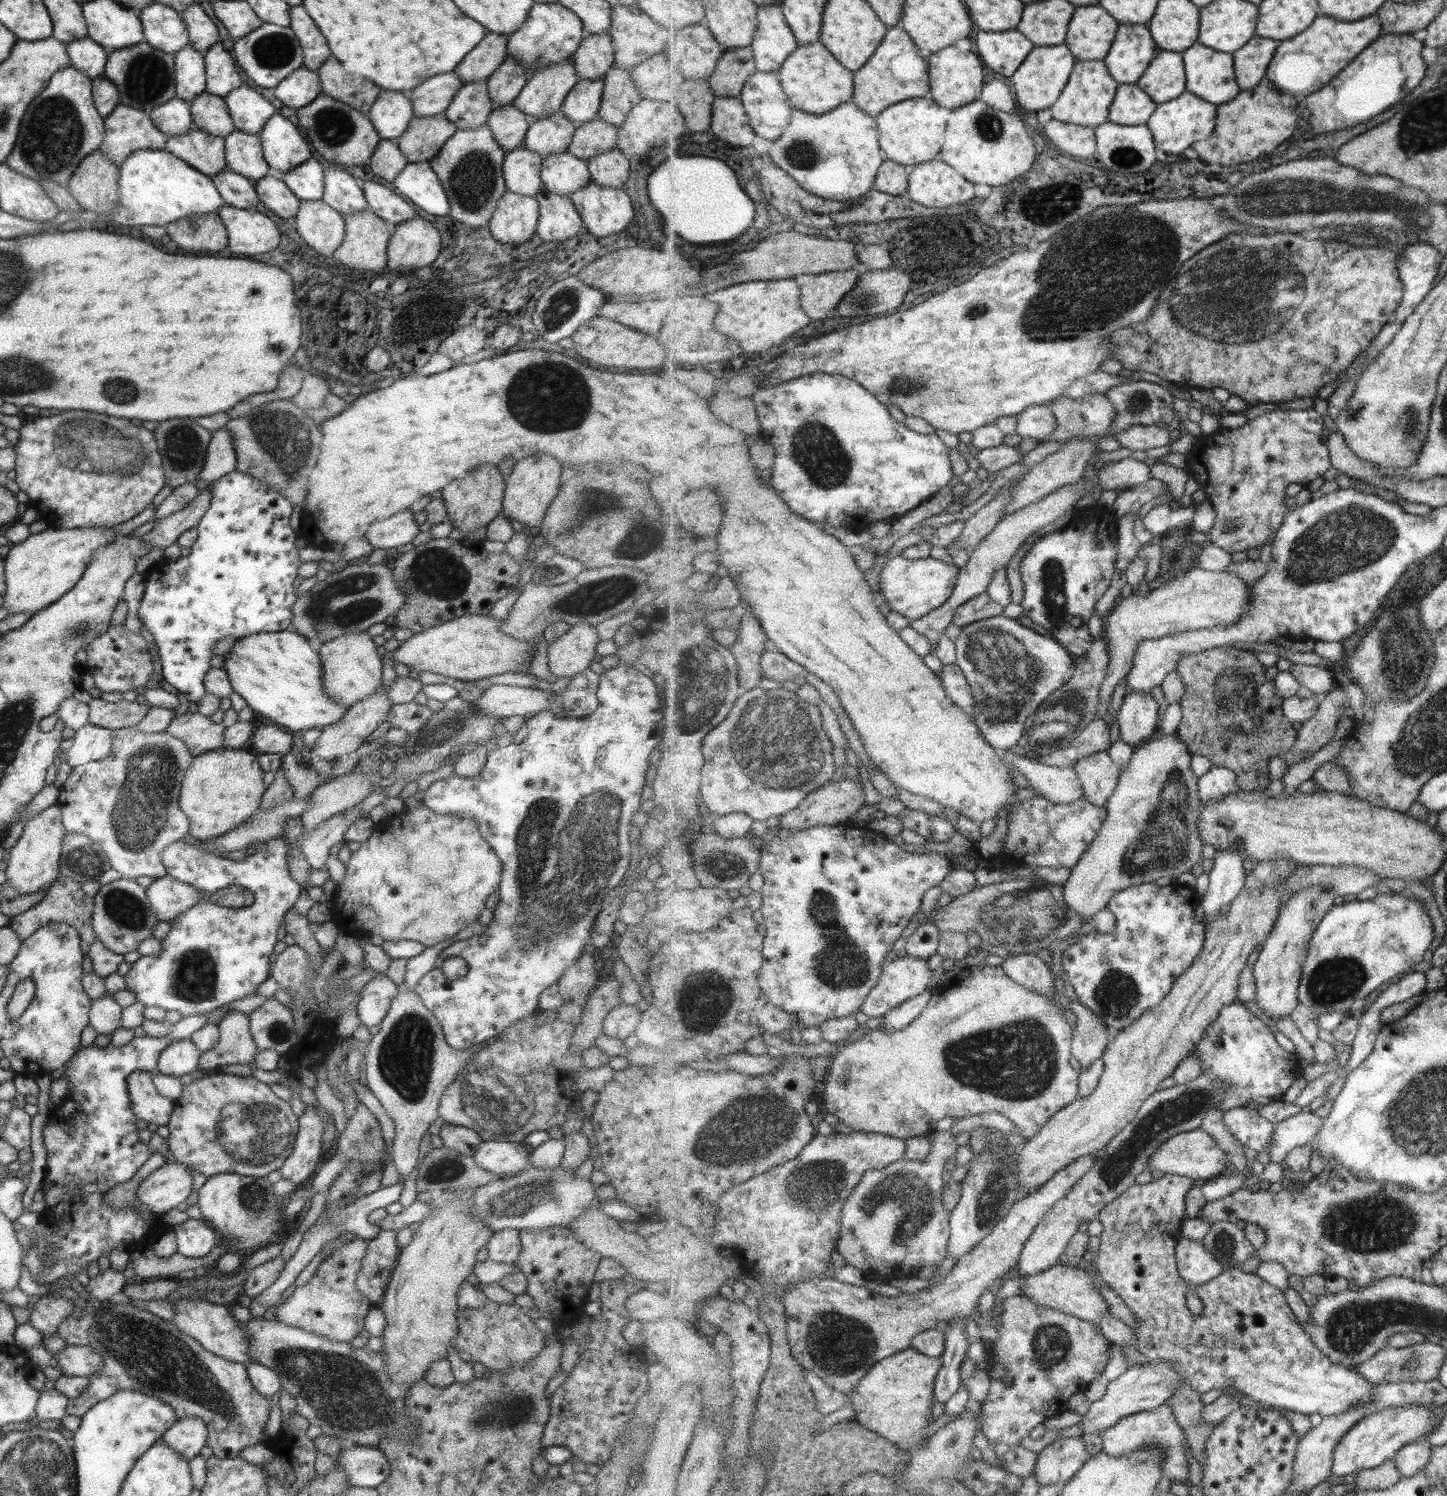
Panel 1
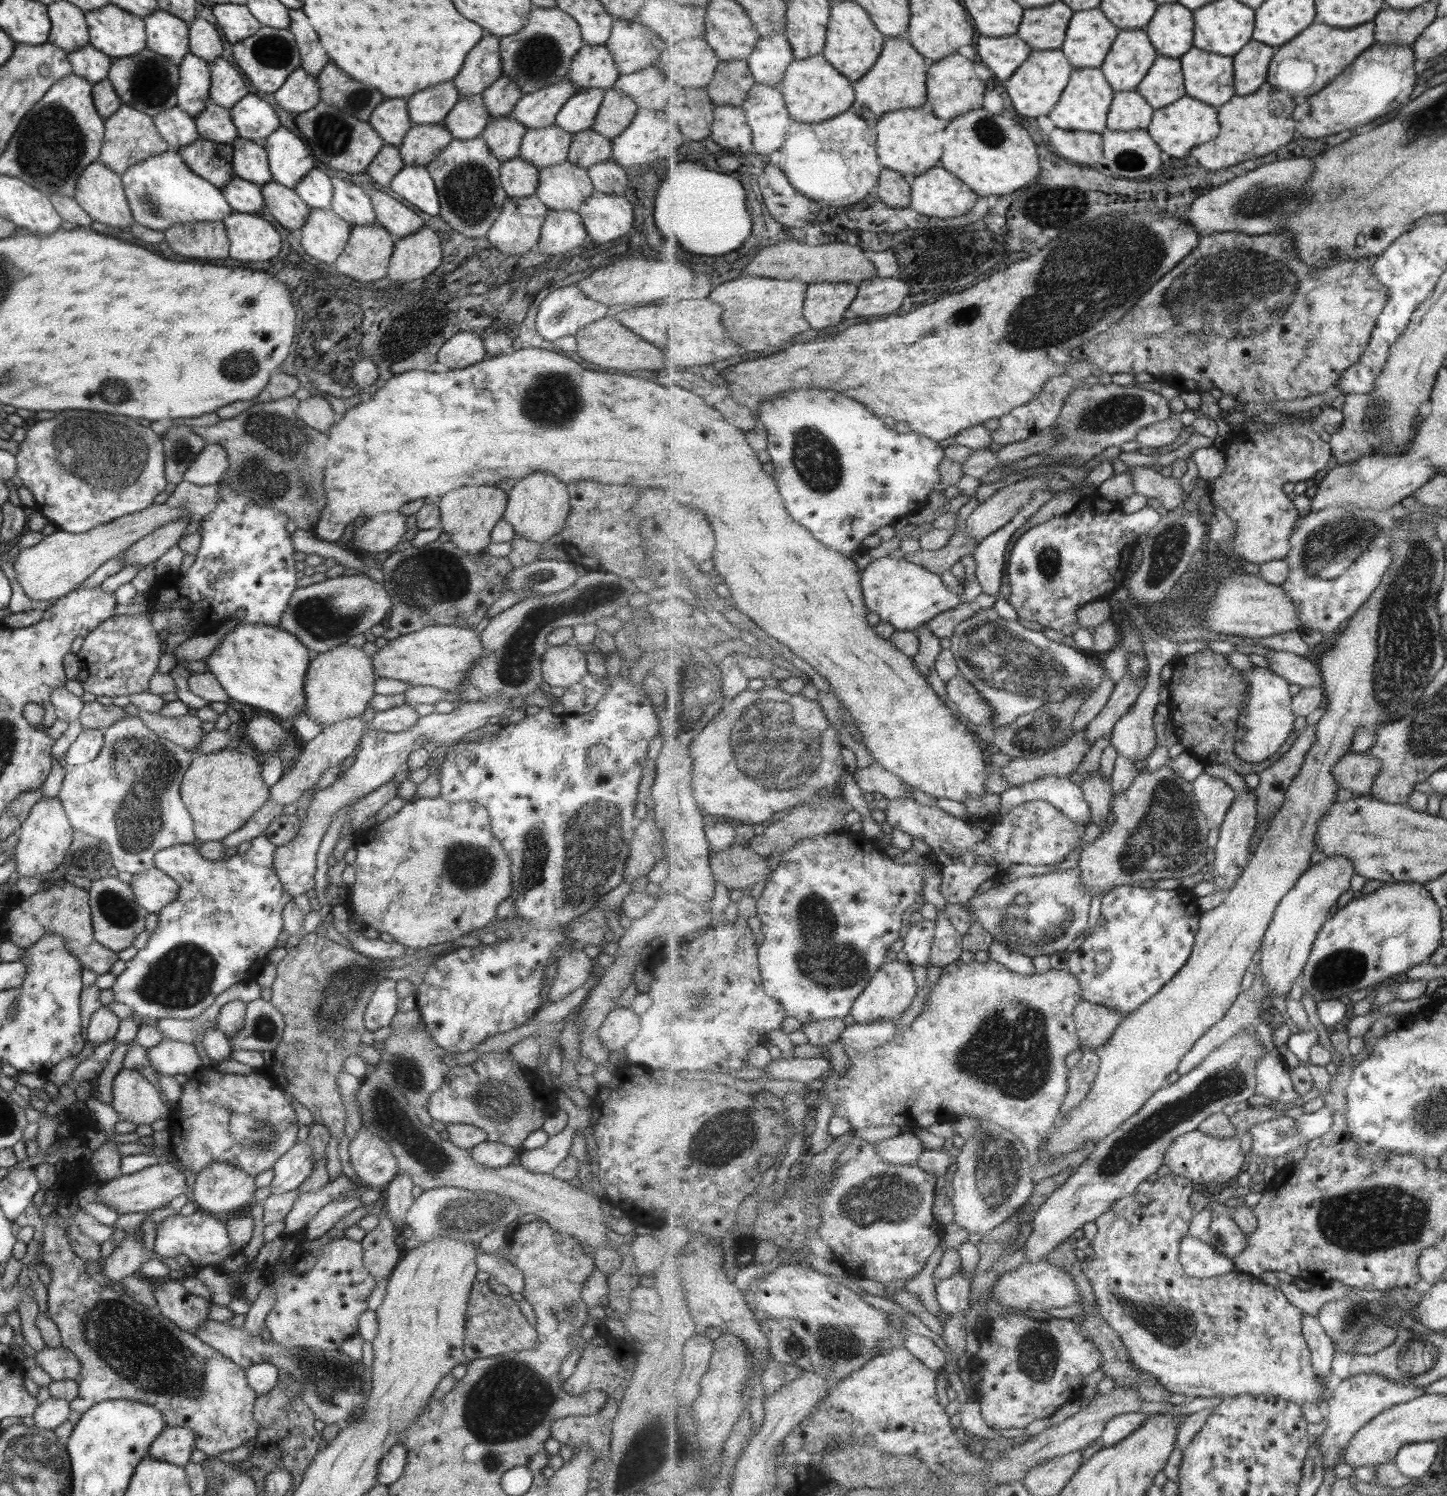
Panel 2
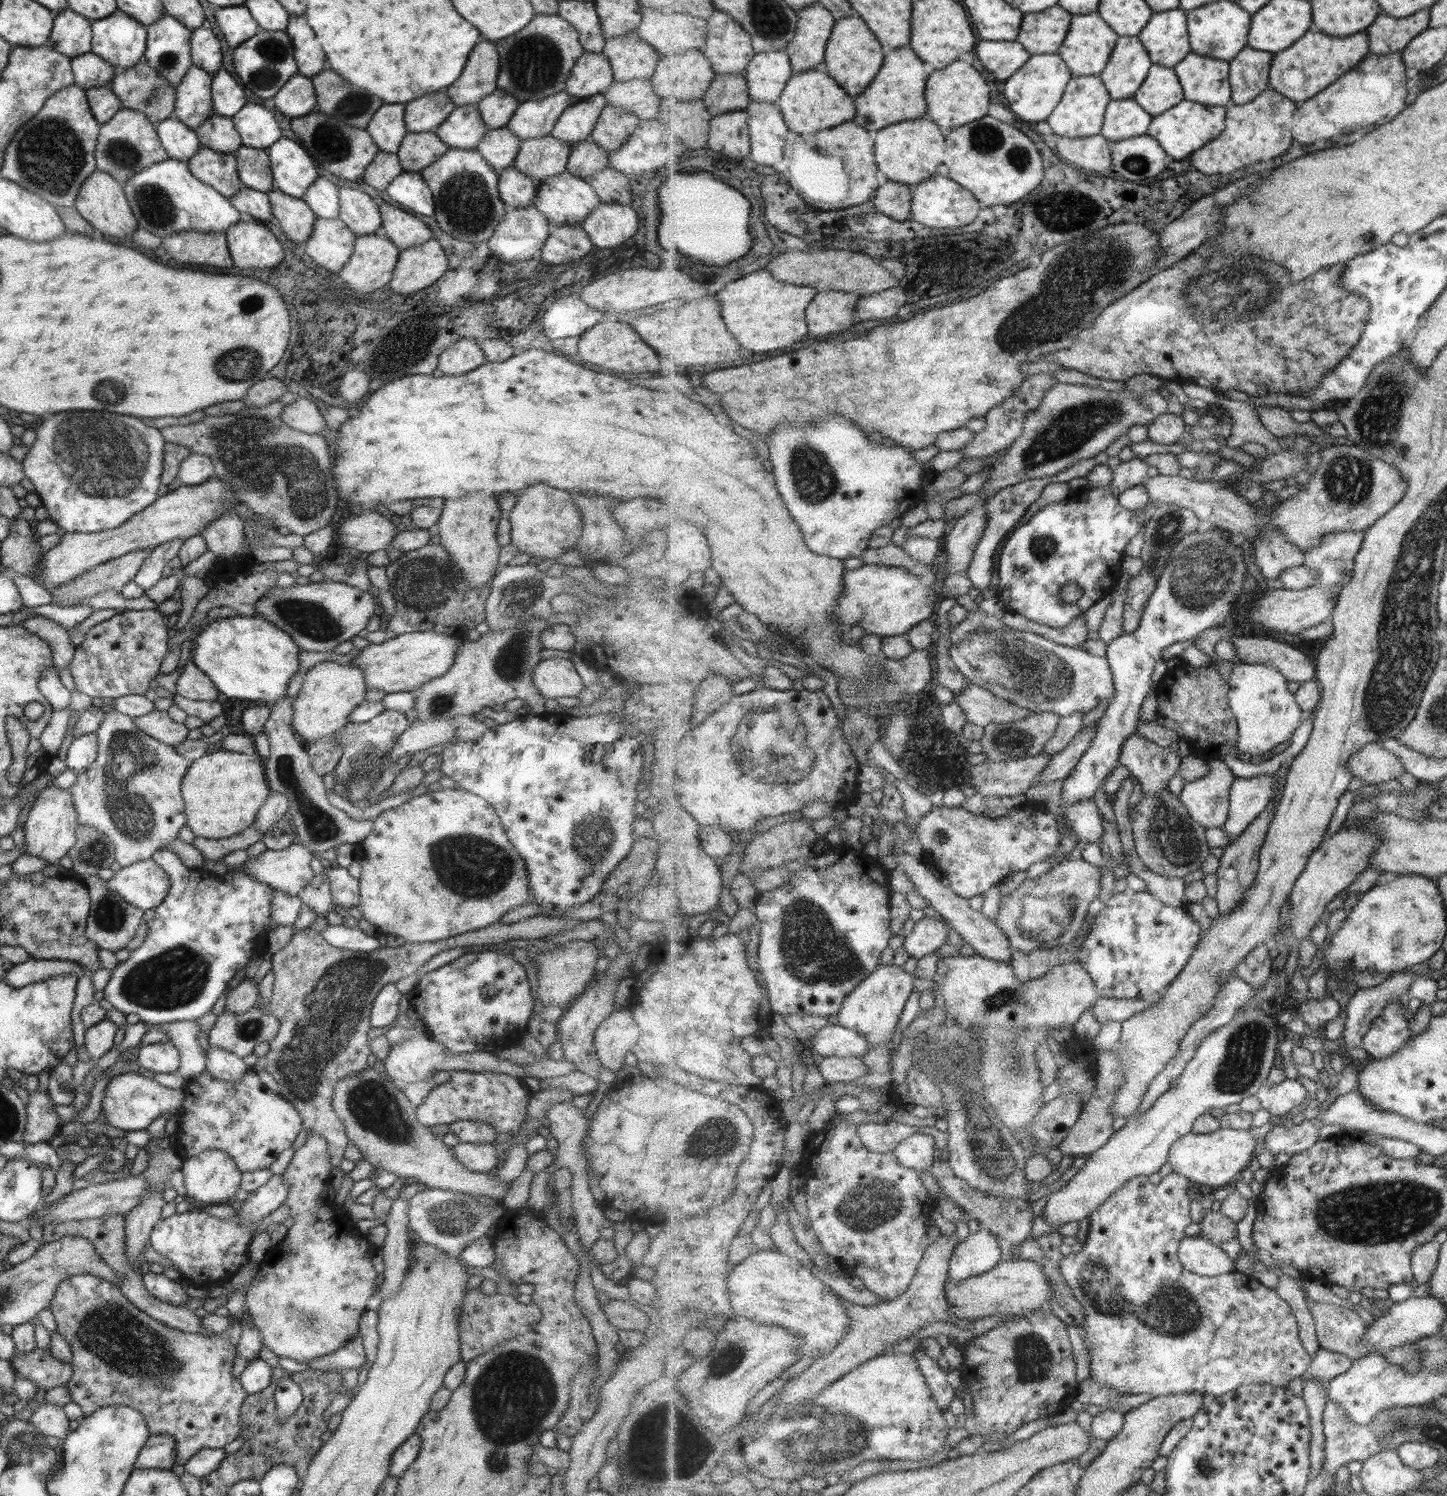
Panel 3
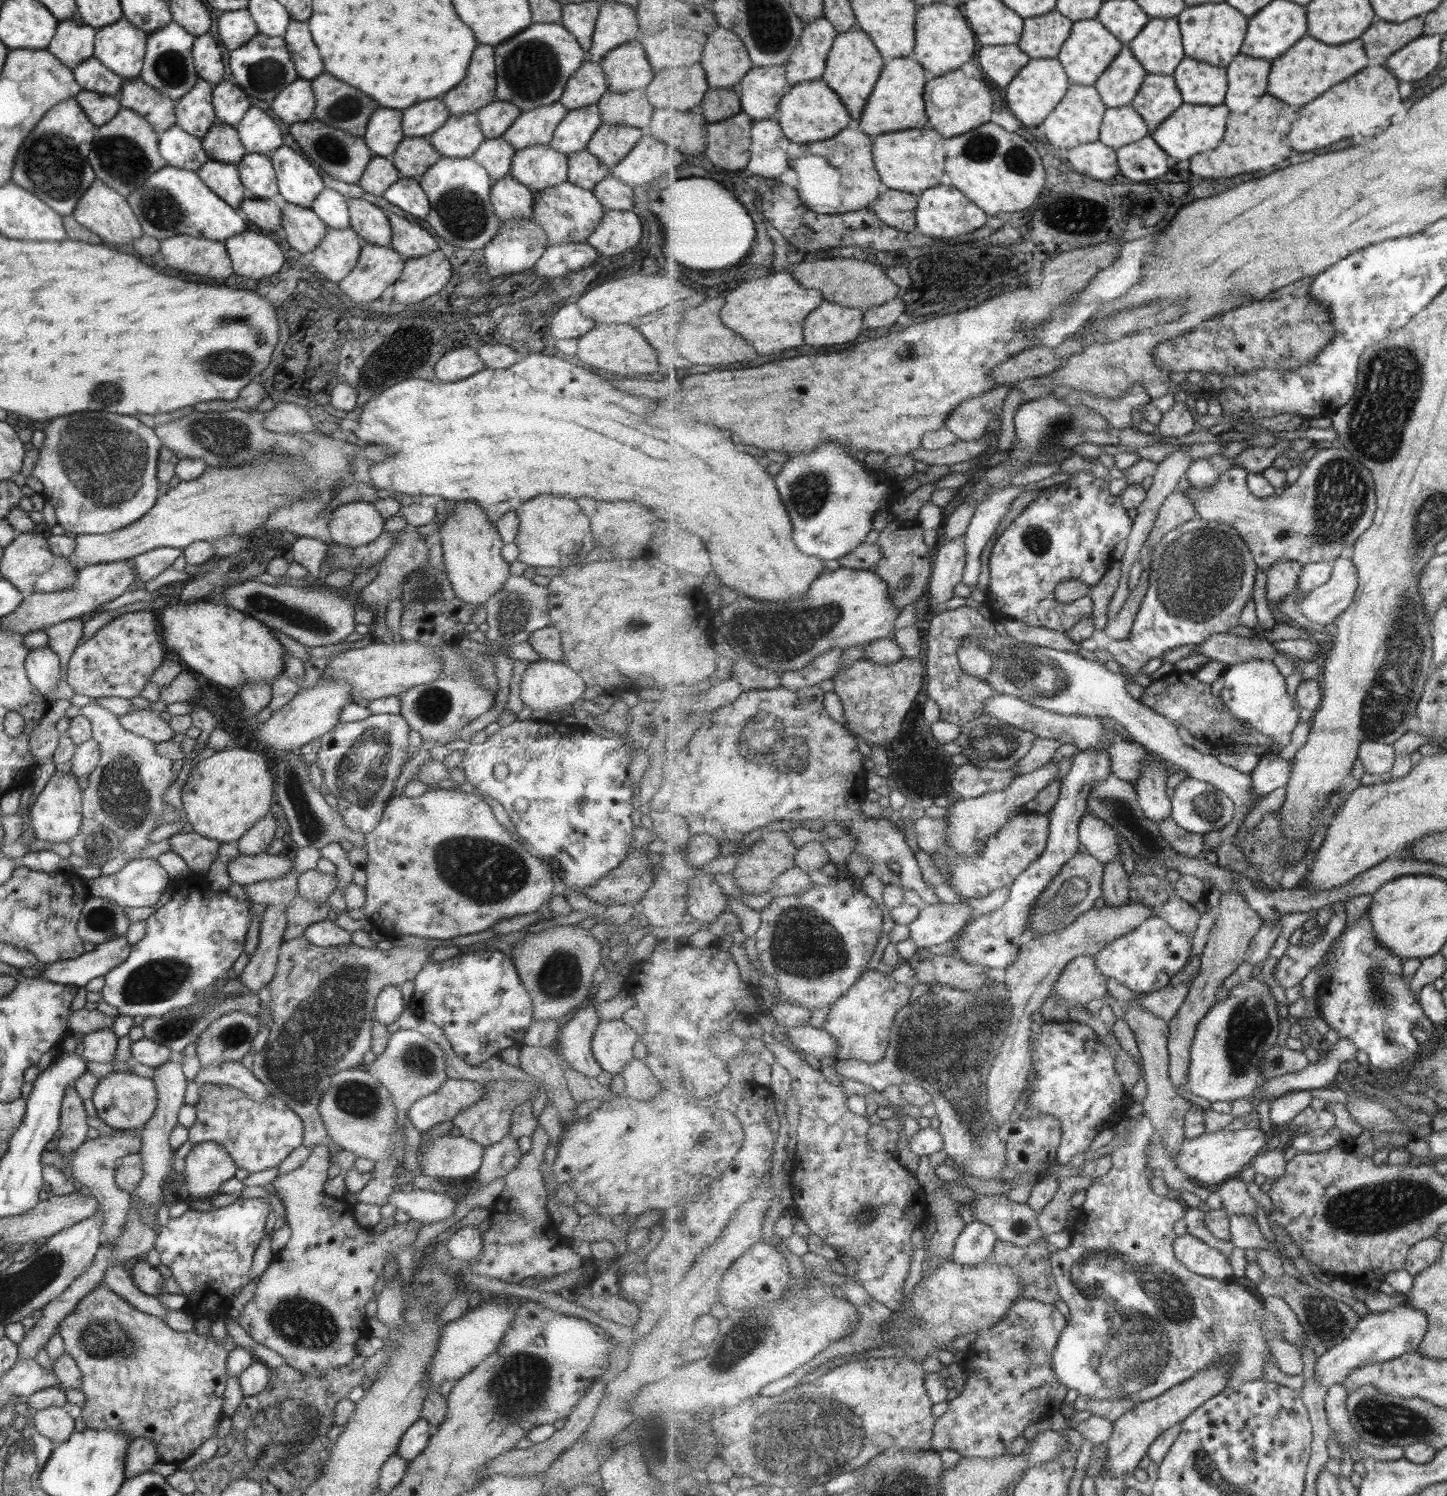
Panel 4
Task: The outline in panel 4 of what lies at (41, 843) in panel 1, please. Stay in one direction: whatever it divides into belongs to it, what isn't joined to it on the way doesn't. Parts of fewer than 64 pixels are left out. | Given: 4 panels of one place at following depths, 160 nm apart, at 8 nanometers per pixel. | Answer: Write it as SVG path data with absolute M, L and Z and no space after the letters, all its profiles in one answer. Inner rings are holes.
M53 771L45 786L30 806L29 827L33 829L34 838L47 842L65 842L71 840L80 829L82 812L82 788L78 785L78 777L71 772L66 774Z

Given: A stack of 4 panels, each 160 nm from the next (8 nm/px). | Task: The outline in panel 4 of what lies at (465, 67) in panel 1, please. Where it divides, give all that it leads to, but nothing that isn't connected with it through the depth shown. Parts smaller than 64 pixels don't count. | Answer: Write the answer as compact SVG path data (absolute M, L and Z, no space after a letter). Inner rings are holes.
M481 44L473 50L467 76L440 96L440 101L451 116L461 116L466 112L475 113L495 101L494 91L493 46Z

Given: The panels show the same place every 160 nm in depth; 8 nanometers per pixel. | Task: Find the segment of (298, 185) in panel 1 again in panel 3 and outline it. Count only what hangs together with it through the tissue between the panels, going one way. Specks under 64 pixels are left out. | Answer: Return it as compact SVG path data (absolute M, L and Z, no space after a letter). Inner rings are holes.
M317 177L307 188L301 200L313 211L316 217L323 219L338 218L338 188L323 177Z

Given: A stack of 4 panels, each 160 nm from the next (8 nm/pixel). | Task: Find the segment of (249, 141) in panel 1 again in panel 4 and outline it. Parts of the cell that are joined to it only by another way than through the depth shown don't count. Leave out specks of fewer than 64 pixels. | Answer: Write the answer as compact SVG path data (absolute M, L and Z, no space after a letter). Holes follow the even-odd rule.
M245 153L236 165L241 184L256 198L273 198L278 193L269 155Z

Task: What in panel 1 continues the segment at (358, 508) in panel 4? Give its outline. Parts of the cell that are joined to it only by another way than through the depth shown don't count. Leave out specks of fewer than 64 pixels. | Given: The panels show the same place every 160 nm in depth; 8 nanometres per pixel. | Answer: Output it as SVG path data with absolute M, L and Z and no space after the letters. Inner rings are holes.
M410 511L393 514L387 520L377 520L365 530L365 540L372 548L399 548L409 546L419 532Z

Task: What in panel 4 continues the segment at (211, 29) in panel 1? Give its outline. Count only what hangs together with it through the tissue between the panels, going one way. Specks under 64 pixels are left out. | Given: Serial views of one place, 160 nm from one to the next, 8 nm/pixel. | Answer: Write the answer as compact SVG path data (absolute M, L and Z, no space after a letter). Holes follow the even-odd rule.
M208 32L194 37L192 59L196 75L214 88L223 81L223 62L217 42Z

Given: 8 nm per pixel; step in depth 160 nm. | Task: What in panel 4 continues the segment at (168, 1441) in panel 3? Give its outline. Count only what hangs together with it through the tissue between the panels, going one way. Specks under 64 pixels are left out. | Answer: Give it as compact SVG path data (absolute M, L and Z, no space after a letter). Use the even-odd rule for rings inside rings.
M131 1439L125 1452L125 1479L144 1474L157 1462L157 1451L151 1441Z

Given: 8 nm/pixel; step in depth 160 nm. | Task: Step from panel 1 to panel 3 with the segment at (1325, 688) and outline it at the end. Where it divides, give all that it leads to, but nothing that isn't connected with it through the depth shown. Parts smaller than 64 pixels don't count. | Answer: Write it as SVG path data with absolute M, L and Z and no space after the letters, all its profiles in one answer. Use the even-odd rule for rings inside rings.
M1246 633L1243 637L1230 641L1236 650L1235 660L1278 668L1289 681L1298 684L1311 681L1317 676L1311 658L1283 640L1253 637Z

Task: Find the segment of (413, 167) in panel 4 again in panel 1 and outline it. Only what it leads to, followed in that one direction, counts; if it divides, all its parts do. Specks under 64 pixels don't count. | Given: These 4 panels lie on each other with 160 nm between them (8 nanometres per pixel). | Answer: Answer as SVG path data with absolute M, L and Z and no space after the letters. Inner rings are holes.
M414 116L397 138L398 147L408 163L430 161L455 131L444 116Z

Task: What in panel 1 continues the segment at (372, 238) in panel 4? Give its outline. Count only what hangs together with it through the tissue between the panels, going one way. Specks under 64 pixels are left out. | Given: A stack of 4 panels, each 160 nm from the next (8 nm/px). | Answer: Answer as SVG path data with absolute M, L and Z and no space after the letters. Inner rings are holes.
M323 167L324 189L321 200L340 215L368 209L361 182L341 167Z

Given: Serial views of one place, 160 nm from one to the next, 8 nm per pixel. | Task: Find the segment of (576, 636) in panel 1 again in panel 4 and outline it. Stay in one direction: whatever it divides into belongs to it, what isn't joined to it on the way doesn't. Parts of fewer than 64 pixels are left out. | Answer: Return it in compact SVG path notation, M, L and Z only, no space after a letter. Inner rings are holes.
M543 659L529 661L522 673L519 690L520 700L531 710L557 710L567 704L574 705L586 696L586 686L576 672L561 661L553 662Z

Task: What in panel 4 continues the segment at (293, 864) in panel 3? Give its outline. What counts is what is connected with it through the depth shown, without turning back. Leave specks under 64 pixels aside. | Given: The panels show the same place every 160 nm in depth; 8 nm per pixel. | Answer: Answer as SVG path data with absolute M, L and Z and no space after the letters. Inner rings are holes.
M267 853L255 856L238 855L226 860L222 867L226 867L227 876L231 882L243 885L262 881L263 879L278 879L284 877L293 866L288 856L269 855Z

